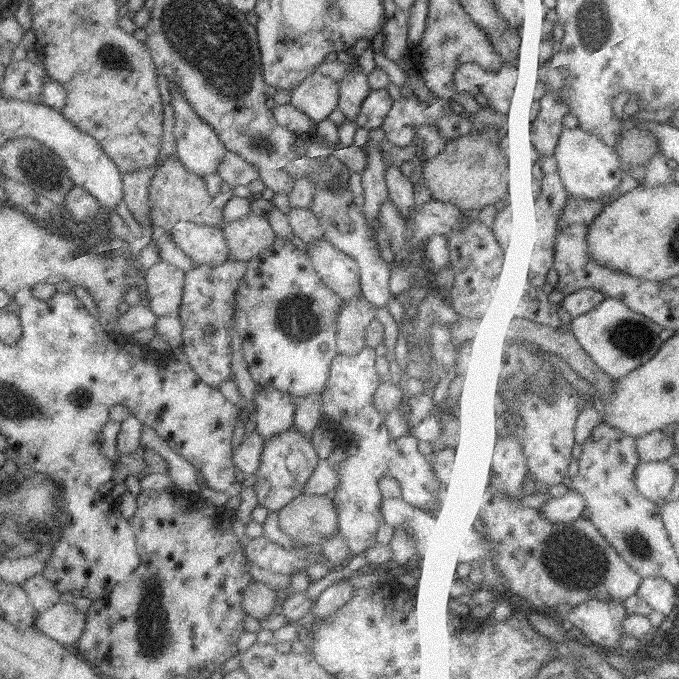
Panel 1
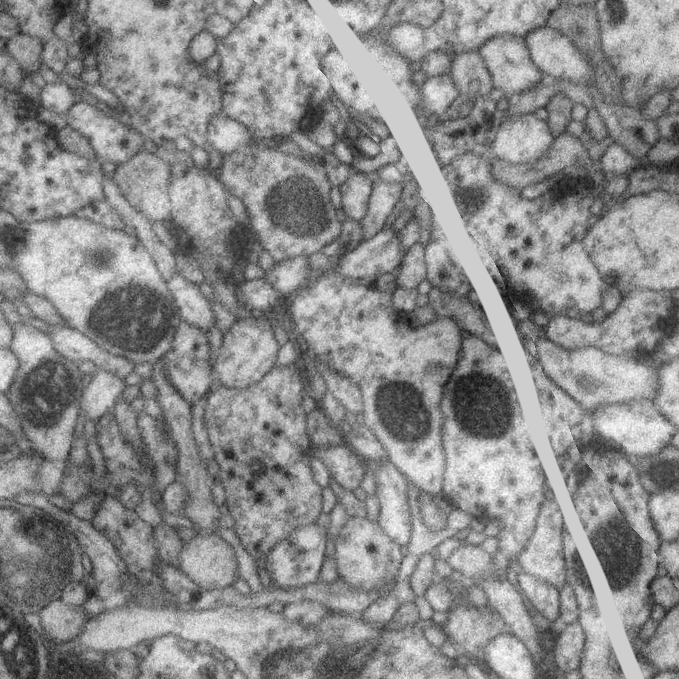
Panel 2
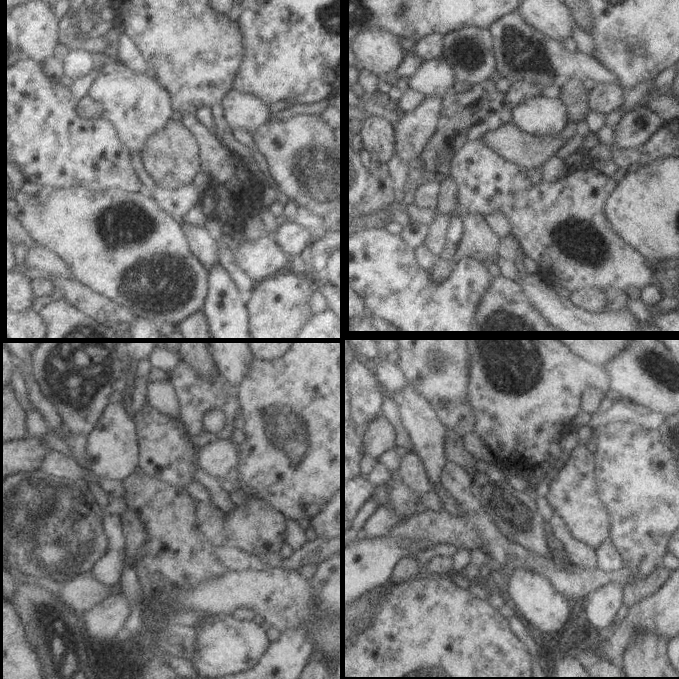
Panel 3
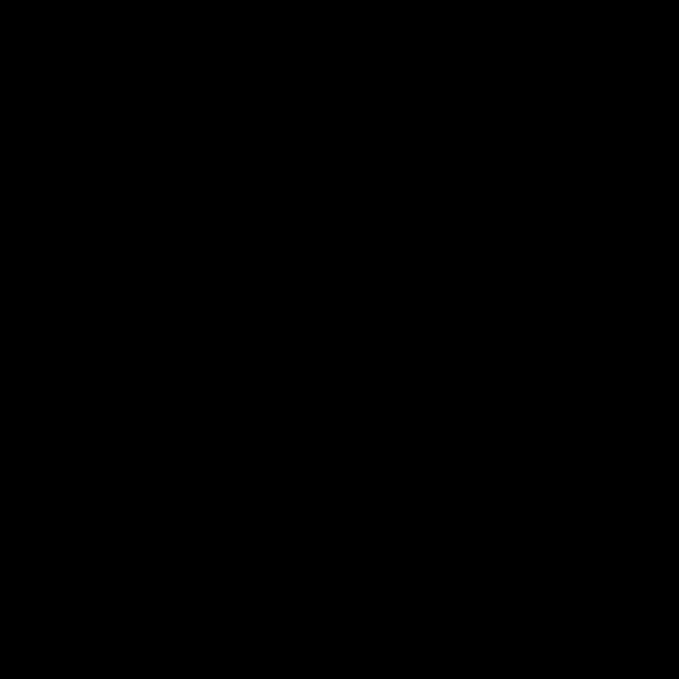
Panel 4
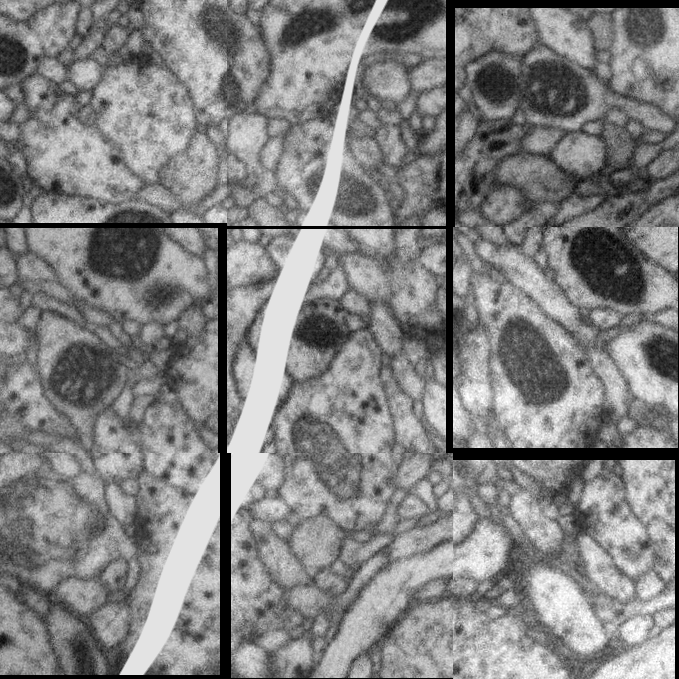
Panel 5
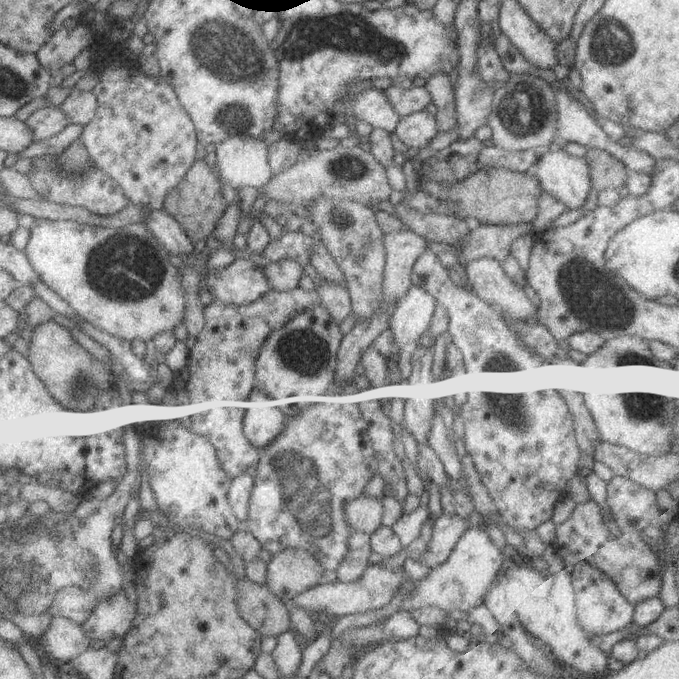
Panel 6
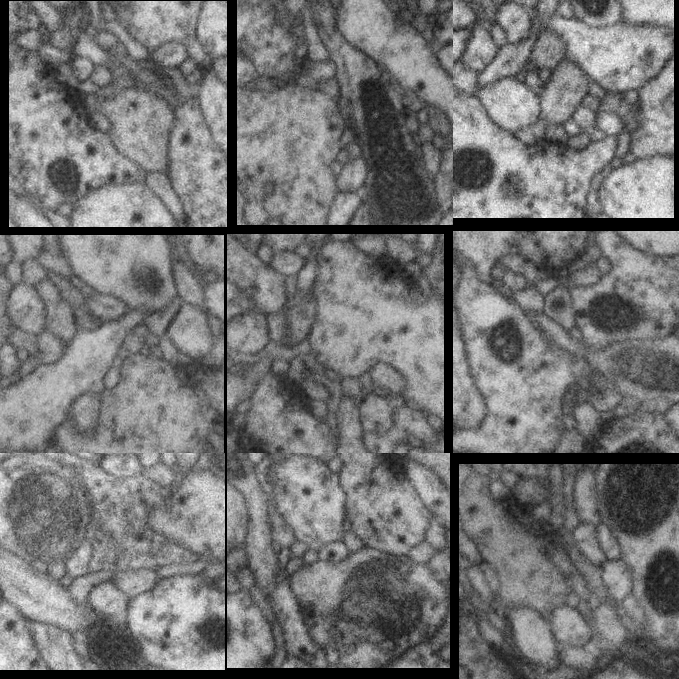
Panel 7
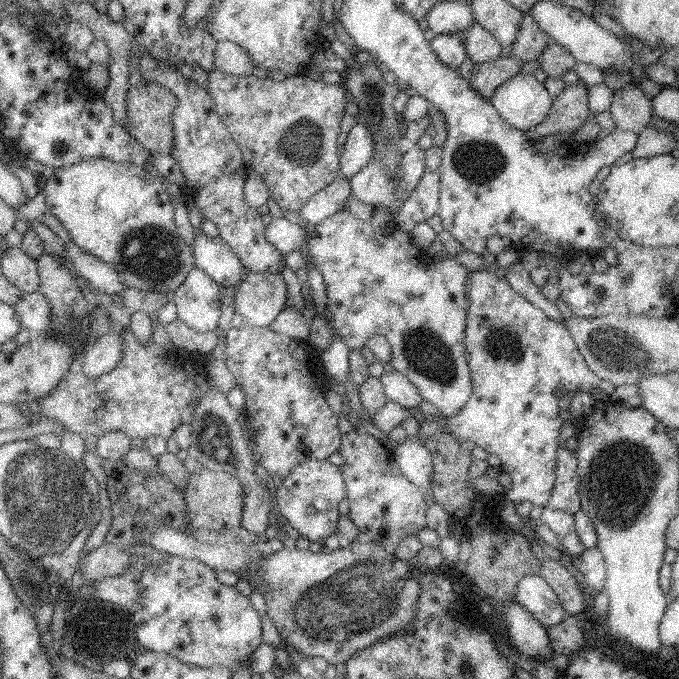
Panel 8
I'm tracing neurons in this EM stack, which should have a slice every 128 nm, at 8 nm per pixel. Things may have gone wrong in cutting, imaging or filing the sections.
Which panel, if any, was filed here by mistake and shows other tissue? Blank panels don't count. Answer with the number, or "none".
none

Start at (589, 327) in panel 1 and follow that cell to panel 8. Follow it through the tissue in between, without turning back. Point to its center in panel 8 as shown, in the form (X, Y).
(675, 399)

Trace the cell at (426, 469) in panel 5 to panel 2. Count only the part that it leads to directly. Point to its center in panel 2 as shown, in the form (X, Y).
(347, 468)

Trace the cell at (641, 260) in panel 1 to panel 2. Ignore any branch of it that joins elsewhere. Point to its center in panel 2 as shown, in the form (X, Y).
(655, 240)

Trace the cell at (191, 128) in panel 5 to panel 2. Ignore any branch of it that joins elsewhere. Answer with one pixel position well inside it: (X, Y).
(113, 142)

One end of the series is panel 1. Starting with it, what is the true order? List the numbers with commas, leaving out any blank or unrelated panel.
1, 6, 5, 3, 2, 8, 7

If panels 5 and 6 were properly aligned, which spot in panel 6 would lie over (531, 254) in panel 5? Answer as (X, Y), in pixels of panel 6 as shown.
(514, 278)

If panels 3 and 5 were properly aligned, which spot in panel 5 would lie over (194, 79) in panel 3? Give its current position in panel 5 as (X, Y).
(209, 87)

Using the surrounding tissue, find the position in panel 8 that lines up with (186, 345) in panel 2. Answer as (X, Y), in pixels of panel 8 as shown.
(206, 285)

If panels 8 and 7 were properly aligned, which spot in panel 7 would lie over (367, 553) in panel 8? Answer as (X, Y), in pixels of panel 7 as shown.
(375, 560)

